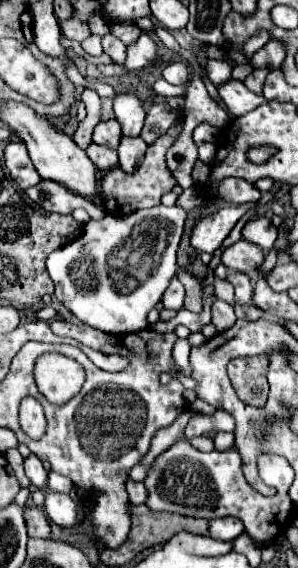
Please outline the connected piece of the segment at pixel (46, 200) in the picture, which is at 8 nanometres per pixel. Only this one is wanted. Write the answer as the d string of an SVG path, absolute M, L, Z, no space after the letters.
M42 180L38 186L26 190L26 194L32 202L36 202L46 212L72 214L72 210L84 208L90 214L90 218L94 218L94 220L104 216L104 210L96 208L94 204L82 202L82 198L74 198L74 194L70 194L70 190L62 190L62 186L58 186L54 182L44 182Z

